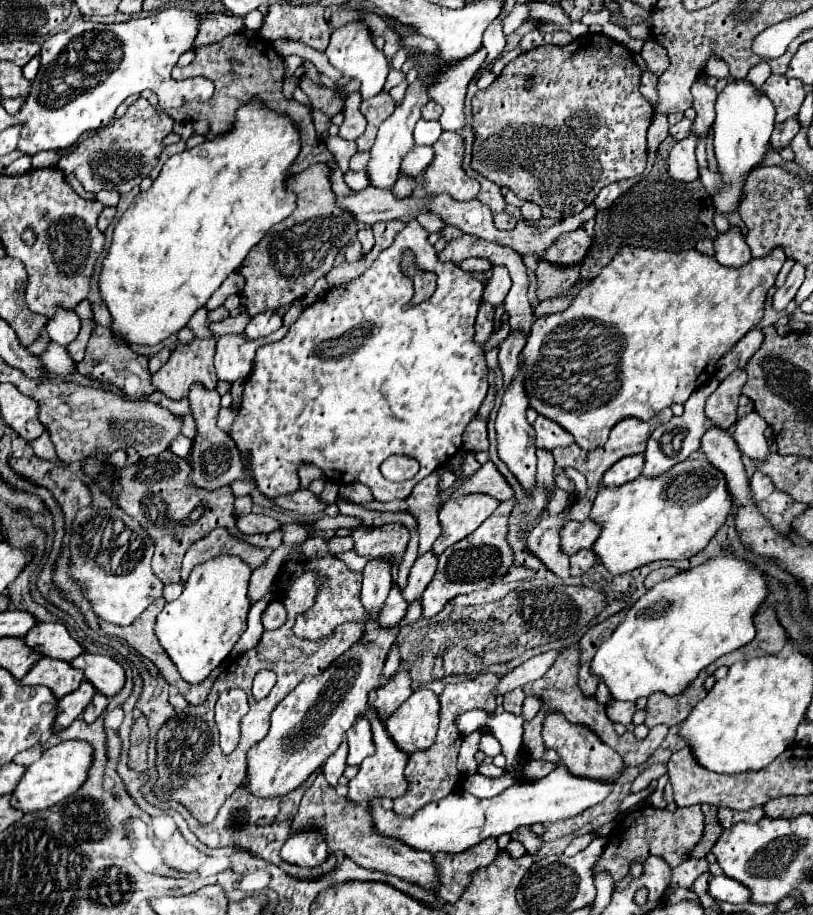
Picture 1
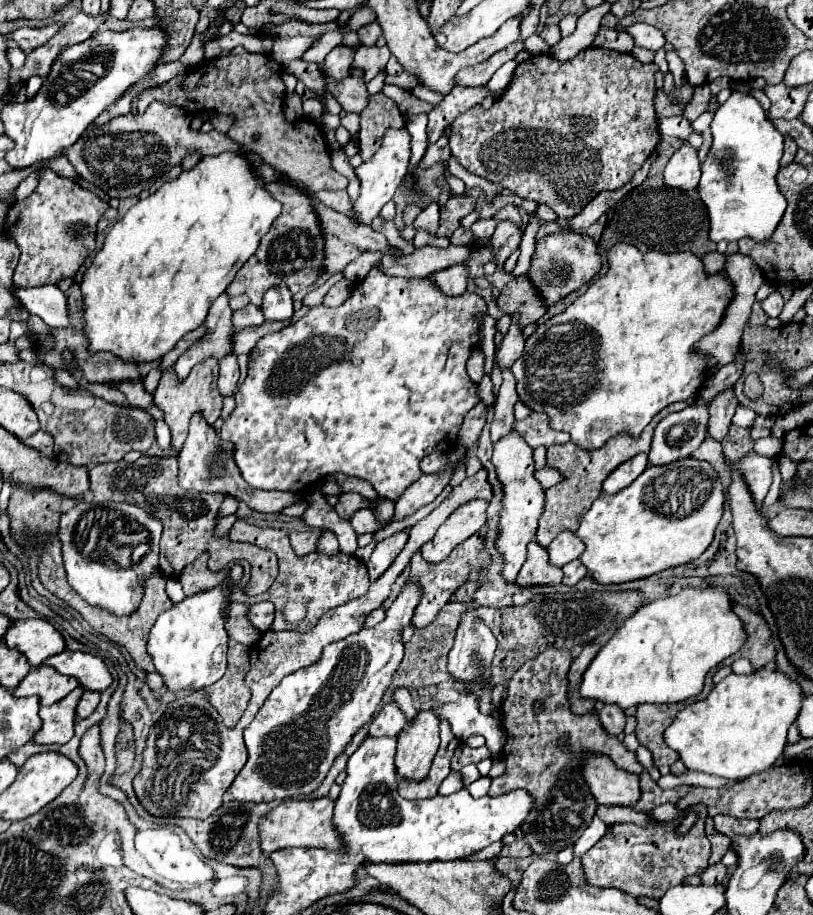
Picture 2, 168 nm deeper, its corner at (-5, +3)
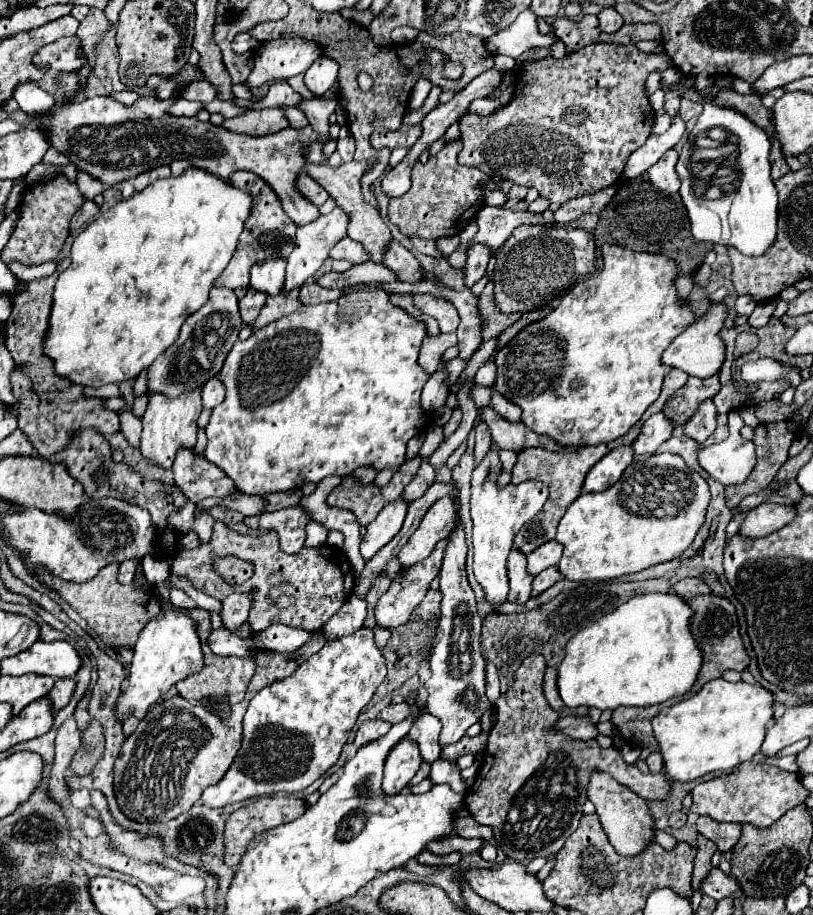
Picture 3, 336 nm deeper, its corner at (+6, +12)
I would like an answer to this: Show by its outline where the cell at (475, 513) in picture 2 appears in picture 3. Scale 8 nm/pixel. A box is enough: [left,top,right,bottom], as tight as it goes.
[397,495,457,569]

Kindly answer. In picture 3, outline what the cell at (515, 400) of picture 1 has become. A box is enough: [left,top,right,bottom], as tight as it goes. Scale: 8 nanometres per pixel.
[471,449,549,613]

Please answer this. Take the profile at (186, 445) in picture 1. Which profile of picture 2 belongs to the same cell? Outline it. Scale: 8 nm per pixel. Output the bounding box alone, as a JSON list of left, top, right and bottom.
[156,420,172,450]

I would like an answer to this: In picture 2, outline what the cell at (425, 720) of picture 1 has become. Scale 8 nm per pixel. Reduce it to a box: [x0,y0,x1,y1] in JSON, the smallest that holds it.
[396,710,440,780]

